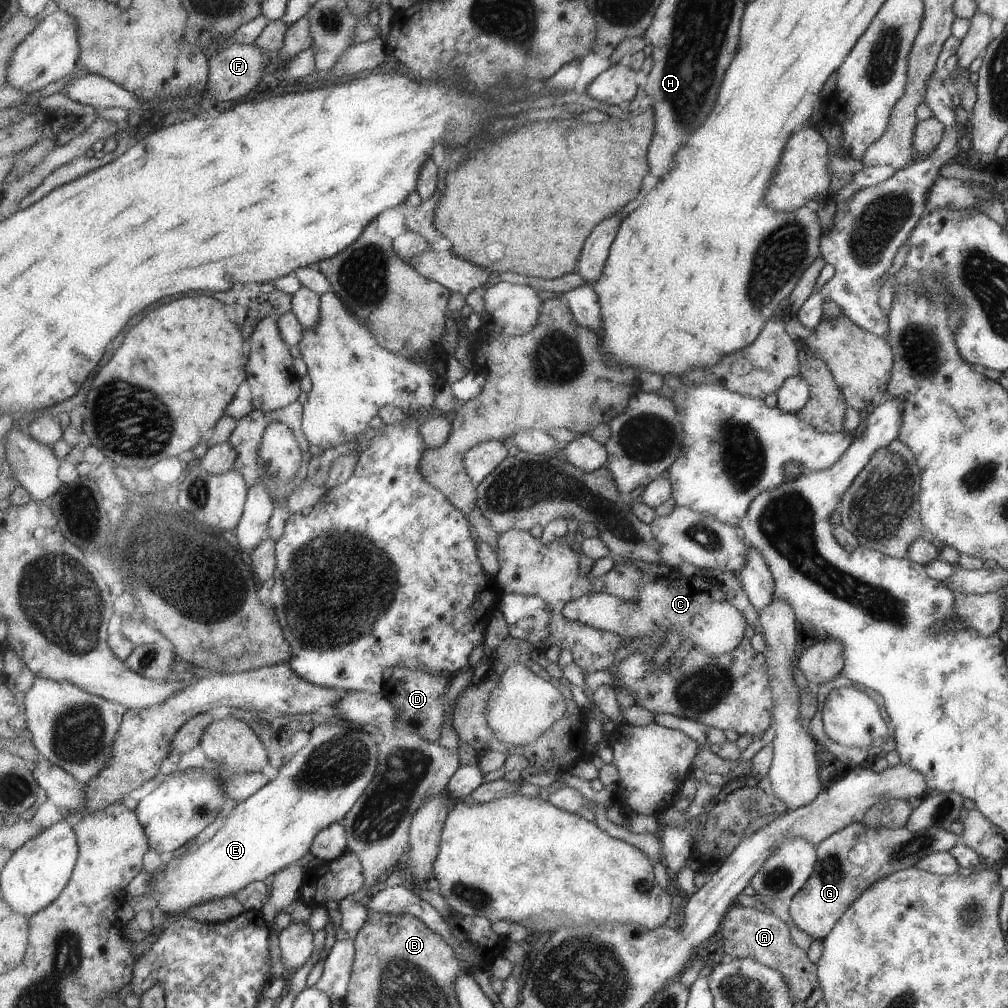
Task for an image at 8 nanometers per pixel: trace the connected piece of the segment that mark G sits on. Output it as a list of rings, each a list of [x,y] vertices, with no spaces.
[[[851,820],[845,828],[829,834],[815,845],[813,871],[787,903],[793,926],[805,931],[813,940],[823,940],[830,935],[831,928],[834,928],[847,908],[877,880],[914,867],[919,860],[933,852],[950,850],[957,839],[955,834],[935,828],[935,825],[927,830],[910,832],[904,827],[871,827],[859,820]]]

